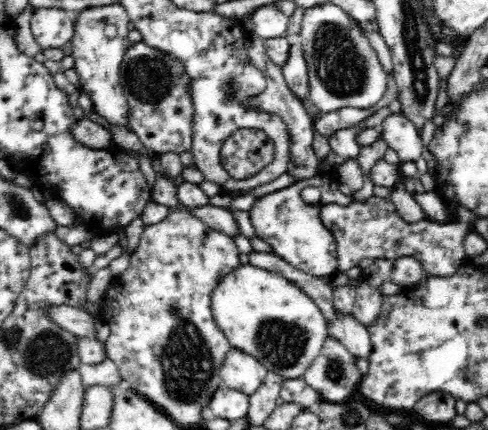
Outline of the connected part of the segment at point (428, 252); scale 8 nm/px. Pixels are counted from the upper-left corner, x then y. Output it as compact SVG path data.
M372 196L363 204L353 200L348 206L326 203L321 207L319 215L321 222L325 223L325 227L336 237L338 270L342 272L350 270L357 262L365 258L370 258L373 261L376 259L395 261L397 258L412 256L422 265L426 276L450 278L470 260L464 245L466 237L472 231L470 226L468 227L466 223L458 223L455 219L448 221L446 224L429 219L420 221L420 223L406 223L401 218L396 204L390 198Z

